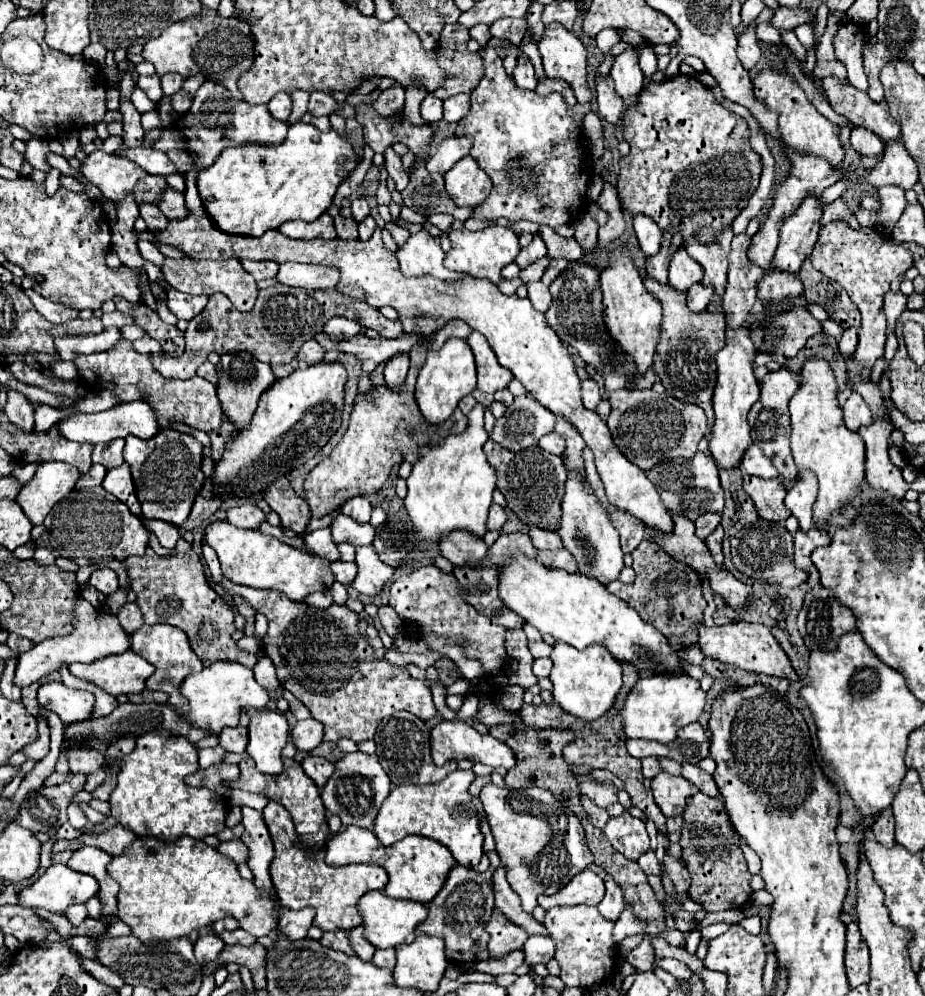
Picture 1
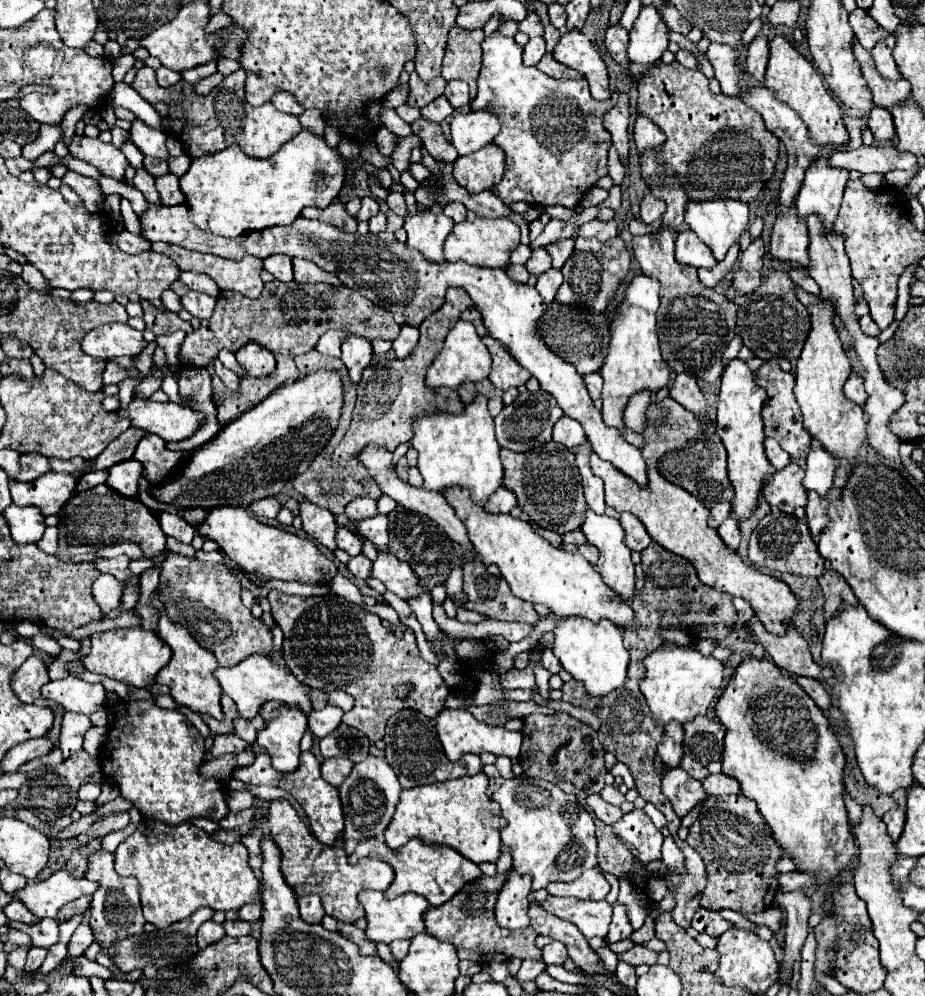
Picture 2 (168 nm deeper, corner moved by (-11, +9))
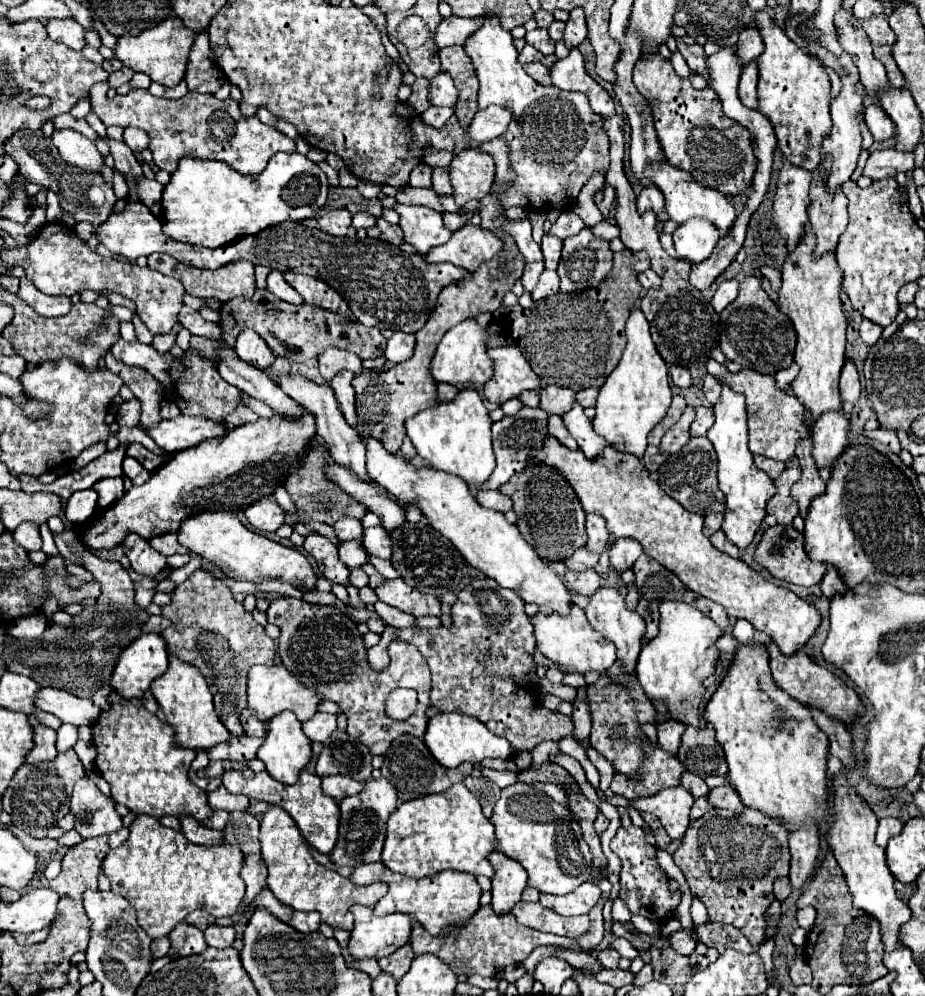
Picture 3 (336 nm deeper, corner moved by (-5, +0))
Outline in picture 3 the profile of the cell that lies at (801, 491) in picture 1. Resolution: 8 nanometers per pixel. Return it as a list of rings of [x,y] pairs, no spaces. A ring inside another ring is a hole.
[[[844,411],[824,413],[812,427],[812,457],[816,467],[832,467],[848,445],[850,421]]]

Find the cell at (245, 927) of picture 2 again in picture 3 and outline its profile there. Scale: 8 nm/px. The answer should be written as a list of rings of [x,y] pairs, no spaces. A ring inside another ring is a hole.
[[[210,925],[206,931],[204,931],[204,937],[206,937],[206,943],[210,947],[218,947],[218,949],[224,949],[224,947],[230,947],[236,939],[236,931],[234,927],[220,927],[220,925]]]

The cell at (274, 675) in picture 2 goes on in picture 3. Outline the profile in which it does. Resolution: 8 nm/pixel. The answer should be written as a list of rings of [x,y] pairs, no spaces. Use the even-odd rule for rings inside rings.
[[[252,665],[250,673],[248,673],[248,705],[246,709],[250,709],[254,713],[254,717],[258,717],[260,721],[270,721],[274,715],[290,709],[294,711],[294,715],[298,717],[298,721],[306,721],[316,713],[318,703],[322,701],[322,697],[318,693],[314,693],[312,689],[304,689],[288,671],[284,665]]]

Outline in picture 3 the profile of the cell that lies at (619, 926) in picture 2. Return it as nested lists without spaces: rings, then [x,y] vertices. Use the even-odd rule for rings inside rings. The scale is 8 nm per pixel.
[[[606,947],[604,951],[600,951],[598,959],[600,959],[602,967],[606,967],[606,969],[616,969],[616,967],[618,967],[618,961],[620,961],[620,953],[618,953],[614,947]]]

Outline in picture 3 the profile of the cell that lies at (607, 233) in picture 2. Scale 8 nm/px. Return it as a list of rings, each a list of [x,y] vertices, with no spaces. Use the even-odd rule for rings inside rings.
[[[602,221],[602,223],[598,223],[598,225],[590,227],[590,229],[592,229],[592,233],[594,233],[596,237],[602,237],[604,241],[612,241],[614,237],[618,237],[618,235],[620,235],[618,227],[616,227],[616,225],[612,225],[612,223],[608,223],[608,221]]]

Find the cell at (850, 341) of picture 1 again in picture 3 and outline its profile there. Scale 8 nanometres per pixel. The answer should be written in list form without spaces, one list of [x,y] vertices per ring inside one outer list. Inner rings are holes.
[[[862,321],[862,325],[860,325],[860,337],[862,337],[862,341],[868,345],[868,347],[872,347],[878,339],[880,339],[880,333],[882,333],[882,327],[878,327],[878,325],[874,325],[872,321]]]

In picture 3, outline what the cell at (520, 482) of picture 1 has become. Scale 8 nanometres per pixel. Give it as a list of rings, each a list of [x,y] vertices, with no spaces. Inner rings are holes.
[[[534,461],[522,473],[514,475],[508,483],[504,483],[500,491],[512,499],[514,511],[518,515],[516,525],[522,537],[534,547],[534,551],[542,559],[564,561],[568,555],[572,555],[574,549],[586,543],[582,503],[578,501],[572,485],[554,467]]]

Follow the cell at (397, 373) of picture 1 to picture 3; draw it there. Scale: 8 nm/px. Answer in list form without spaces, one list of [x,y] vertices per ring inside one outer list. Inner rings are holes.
[[[396,331],[390,339],[388,339],[388,347],[386,347],[386,359],[392,363],[402,363],[406,361],[410,355],[414,353],[414,335],[412,333],[402,333]]]

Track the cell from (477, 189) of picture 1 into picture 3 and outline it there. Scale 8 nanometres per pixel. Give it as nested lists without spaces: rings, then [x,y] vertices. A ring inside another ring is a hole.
[[[476,149],[460,151],[450,163],[452,197],[458,207],[470,199],[482,199],[494,183],[494,161],[488,153]]]

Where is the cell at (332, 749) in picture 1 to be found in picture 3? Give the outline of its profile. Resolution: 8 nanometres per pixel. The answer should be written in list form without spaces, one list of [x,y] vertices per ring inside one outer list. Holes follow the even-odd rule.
[[[334,731],[324,741],[322,753],[316,761],[316,773],[324,775],[348,775],[356,781],[370,779],[372,755],[358,739],[352,739],[346,731]]]

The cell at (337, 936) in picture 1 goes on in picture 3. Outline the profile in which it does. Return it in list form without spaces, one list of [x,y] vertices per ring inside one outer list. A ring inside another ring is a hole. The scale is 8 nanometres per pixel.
[[[342,947],[342,955],[344,955],[348,967],[368,973],[372,979],[380,973],[380,967],[378,967],[378,961],[376,961],[376,959],[354,959],[354,957],[350,955],[350,951],[348,951],[348,947]]]

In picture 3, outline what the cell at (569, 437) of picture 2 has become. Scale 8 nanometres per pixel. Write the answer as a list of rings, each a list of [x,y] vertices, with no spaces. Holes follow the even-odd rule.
[[[550,415],[548,421],[550,421],[550,423],[548,423],[550,435],[556,437],[564,447],[576,451],[578,445],[576,445],[576,441],[574,441],[574,437],[570,437],[570,433],[566,431],[566,427],[564,427],[564,423],[562,423],[562,417],[560,417],[560,415]]]

